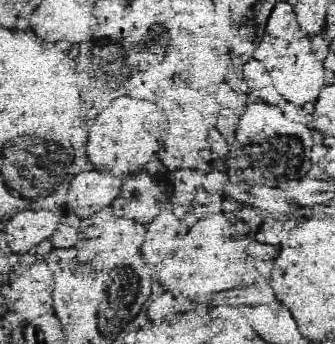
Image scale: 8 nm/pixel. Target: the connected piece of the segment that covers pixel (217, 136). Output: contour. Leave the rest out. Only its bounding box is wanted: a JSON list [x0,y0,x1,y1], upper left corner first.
[208,126,228,160]

